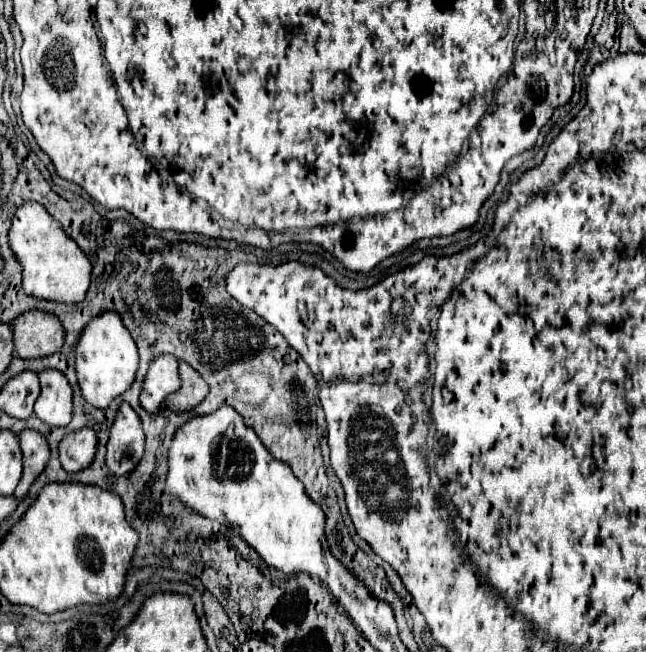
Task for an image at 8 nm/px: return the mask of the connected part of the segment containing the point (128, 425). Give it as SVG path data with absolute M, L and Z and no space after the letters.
M122 402L110 428L106 444L106 466L112 474L124 476L136 468L144 454L144 432L138 414Z

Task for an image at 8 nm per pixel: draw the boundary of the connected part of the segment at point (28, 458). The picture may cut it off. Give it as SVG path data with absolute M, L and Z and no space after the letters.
M22 430L18 434L18 438L20 438L20 448L22 448L24 470L22 470L20 484L14 490L14 496L22 498L22 496L26 496L34 478L44 470L48 456L50 456L50 448L48 448L46 438L42 434L38 434L36 430Z

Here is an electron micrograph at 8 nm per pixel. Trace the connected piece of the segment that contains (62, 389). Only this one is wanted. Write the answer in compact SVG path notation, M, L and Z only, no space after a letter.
M46 368L38 372L40 396L34 414L48 426L66 426L72 420L72 388L60 370Z

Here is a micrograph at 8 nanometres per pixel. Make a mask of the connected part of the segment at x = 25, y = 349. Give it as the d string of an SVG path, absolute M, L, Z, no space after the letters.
M30 310L10 322L14 338L14 356L22 360L42 358L58 352L64 342L64 330L54 314Z

